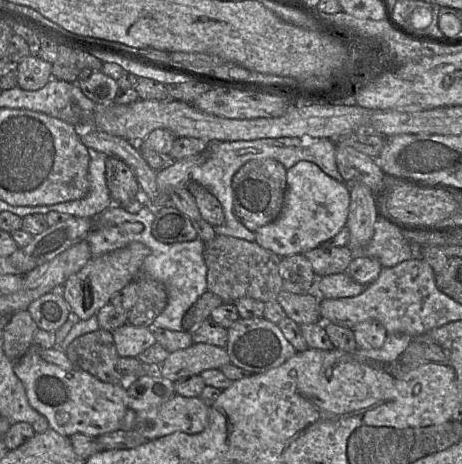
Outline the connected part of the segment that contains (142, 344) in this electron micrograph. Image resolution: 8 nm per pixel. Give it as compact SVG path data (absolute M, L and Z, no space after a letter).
M126 323L112 333L120 357L137 357L157 342L149 327L136 327Z

